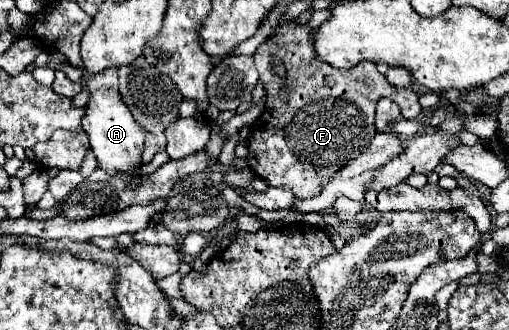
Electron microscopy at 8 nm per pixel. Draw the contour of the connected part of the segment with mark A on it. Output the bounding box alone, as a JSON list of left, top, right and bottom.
[83,68,147,174]

